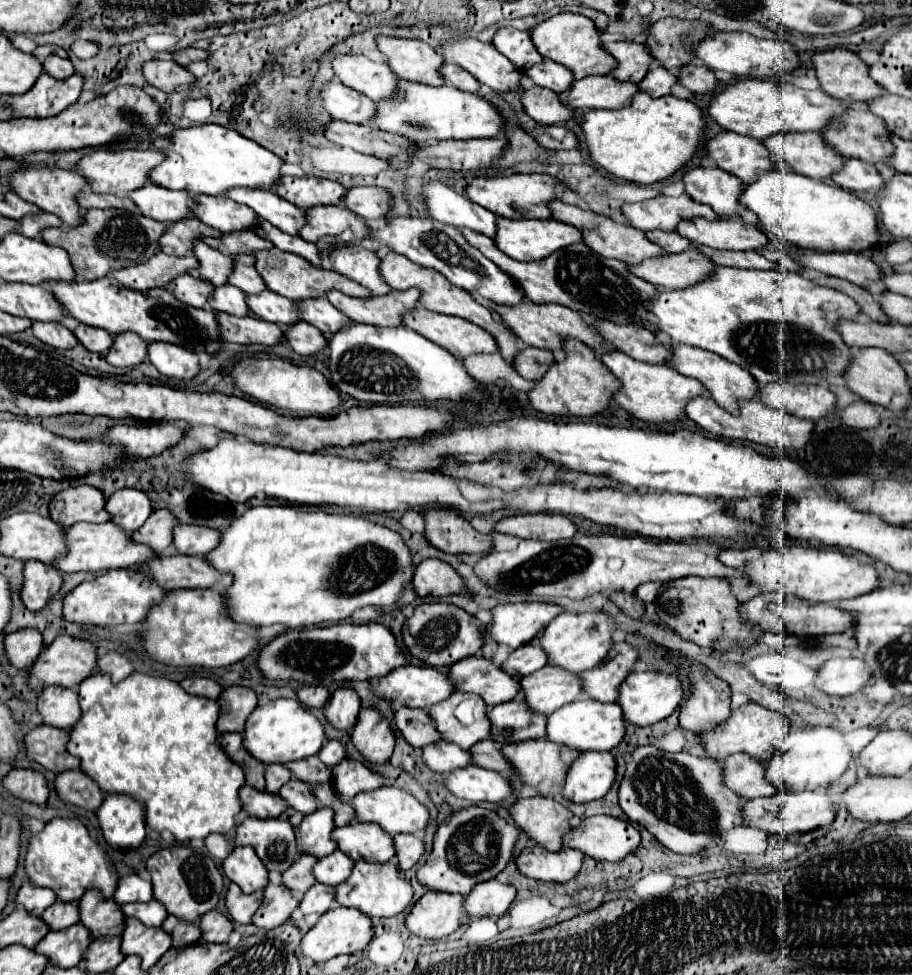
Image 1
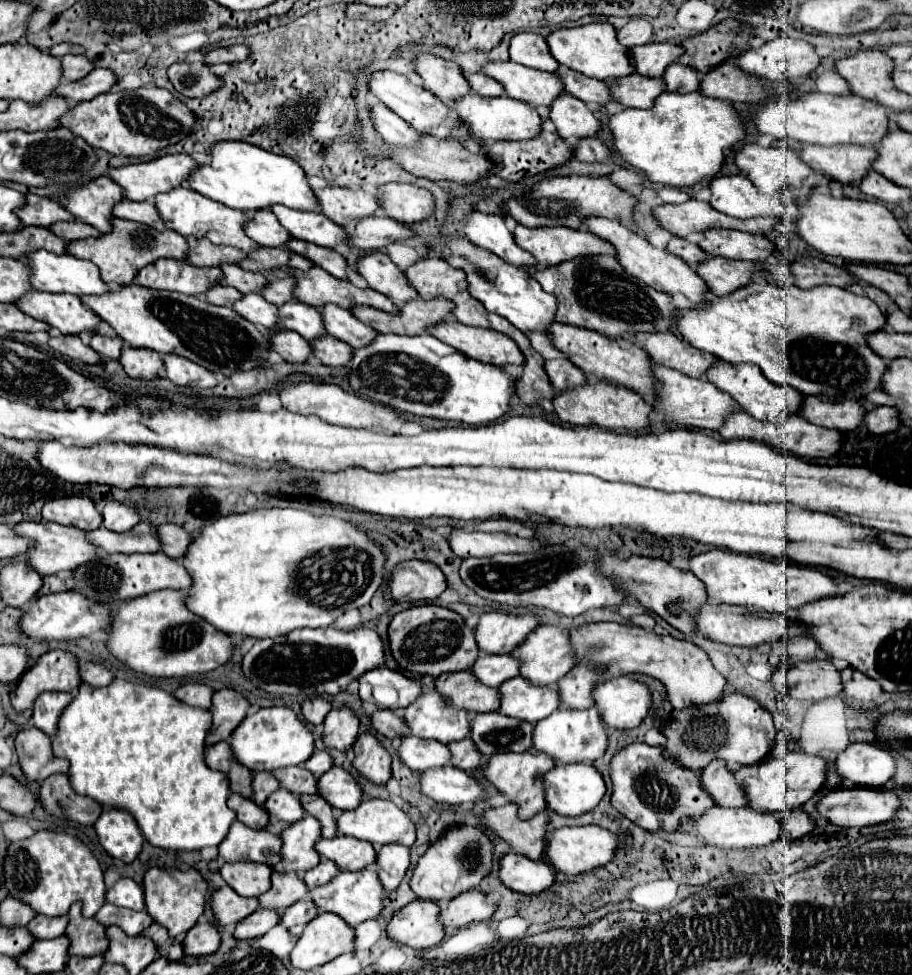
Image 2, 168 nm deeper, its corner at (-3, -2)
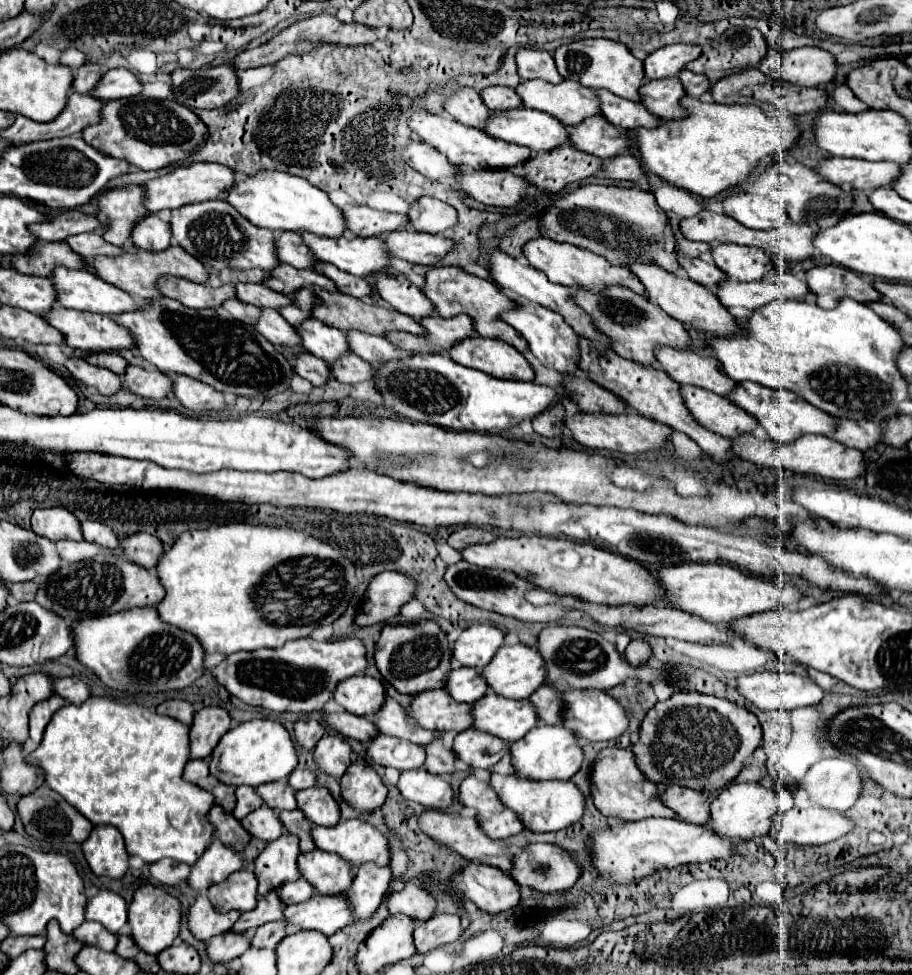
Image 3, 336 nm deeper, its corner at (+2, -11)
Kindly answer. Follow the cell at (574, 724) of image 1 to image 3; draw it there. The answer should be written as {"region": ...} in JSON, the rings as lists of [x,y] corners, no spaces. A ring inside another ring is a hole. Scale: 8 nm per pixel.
{"region":[[[537,725],[523,739],[511,745],[511,763],[521,777],[531,781],[567,781],[579,771],[583,763],[583,749],[577,737],[563,725]]]}

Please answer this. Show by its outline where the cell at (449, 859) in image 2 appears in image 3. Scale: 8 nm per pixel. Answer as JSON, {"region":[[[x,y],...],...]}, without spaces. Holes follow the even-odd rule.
{"region":[[[407,881],[401,891],[389,893],[387,909],[391,915],[407,915],[423,923],[435,915],[435,899],[419,881]]]}

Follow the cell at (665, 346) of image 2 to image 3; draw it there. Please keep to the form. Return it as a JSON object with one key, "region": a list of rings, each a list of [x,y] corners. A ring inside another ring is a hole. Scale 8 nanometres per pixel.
{"region":[[[657,347],[655,357],[669,377],[681,385],[697,385],[719,395],[729,395],[737,385],[727,377],[715,357],[703,357],[693,351],[677,351],[671,347]]]}

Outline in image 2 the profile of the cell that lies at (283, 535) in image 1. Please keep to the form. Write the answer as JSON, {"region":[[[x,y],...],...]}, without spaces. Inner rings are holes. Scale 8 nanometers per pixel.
{"region":[[[294,508],[250,510],[208,524],[182,558],[192,576],[188,608],[226,634],[274,638],[298,628],[326,628],[340,614],[362,608],[382,584],[386,554],[356,524],[336,516],[312,516]]]}

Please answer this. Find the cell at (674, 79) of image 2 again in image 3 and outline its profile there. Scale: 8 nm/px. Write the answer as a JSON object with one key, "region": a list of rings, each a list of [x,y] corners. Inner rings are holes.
{"region":[[[683,69],[683,71],[679,73],[679,79],[681,79],[687,95],[691,95],[691,97],[699,97],[701,93],[709,91],[711,85],[713,85],[705,75],[693,73],[693,71],[689,71],[689,69]]]}

